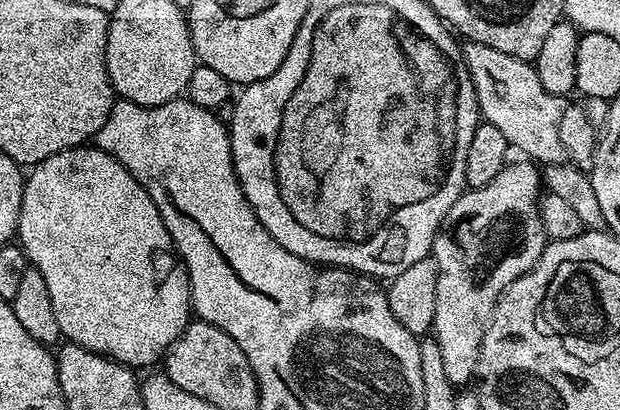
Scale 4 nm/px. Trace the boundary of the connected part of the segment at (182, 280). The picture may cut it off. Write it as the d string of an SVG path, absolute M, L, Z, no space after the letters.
M83 145L73 147L67 151L56 153L48 157L42 163L33 164L34 171L25 176L22 184L22 204L20 205L20 217L16 232L17 242L25 252L25 257L44 277L44 285L48 285L48 297L52 297L52 313L56 313L56 325L60 325L63 340L80 345L97 355L106 355L117 363L123 363L125 367L139 369L154 363L165 356L167 349L173 347L180 333L192 319L192 304L190 302L190 279L186 276L186 266L178 257L178 251L174 247L172 237L164 225L164 221L158 212L158 206L148 197L148 193L120 165L120 161L113 159L108 153L104 153L97 145Z

